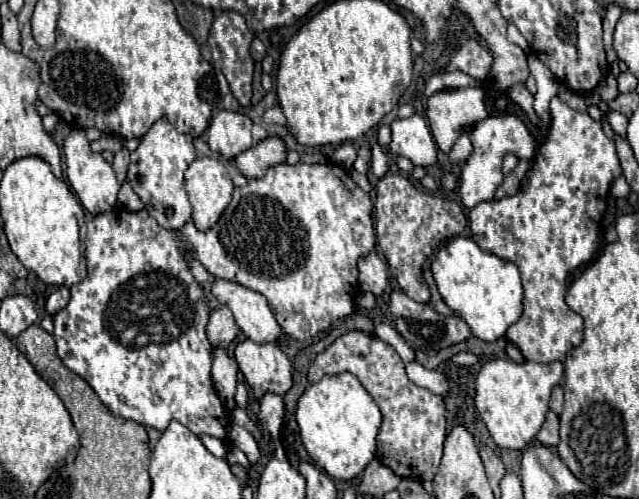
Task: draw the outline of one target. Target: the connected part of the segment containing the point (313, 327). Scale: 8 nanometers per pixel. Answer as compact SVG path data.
M299 162L295 166L277 164L277 166L271 166L263 178L249 180L245 186L237 188L233 192L231 204L225 208L225 212L221 214L219 222L213 228L205 230L205 232L199 232L191 222L187 222L181 228L181 234L195 248L197 260L205 266L207 272L211 272L211 276L215 276L215 278L229 278L229 280L245 286L245 288L251 288L251 290L263 294L269 300L269 306L271 306L271 310L275 314L275 320L279 322L281 330L287 336L295 338L295 340L309 340L309 338L317 336L321 330L329 328L337 320L347 318L353 312L353 296L355 296L355 292L359 288L359 282L357 282L357 276L359 276L357 262L359 262L359 258L363 258L363 256L367 256L369 252L375 250L375 228L373 228L373 216L371 214L373 214L373 200L371 200L371 196L365 194L353 182L353 178L349 176L349 172L345 168L335 166L335 164L303 164L303 162Z

